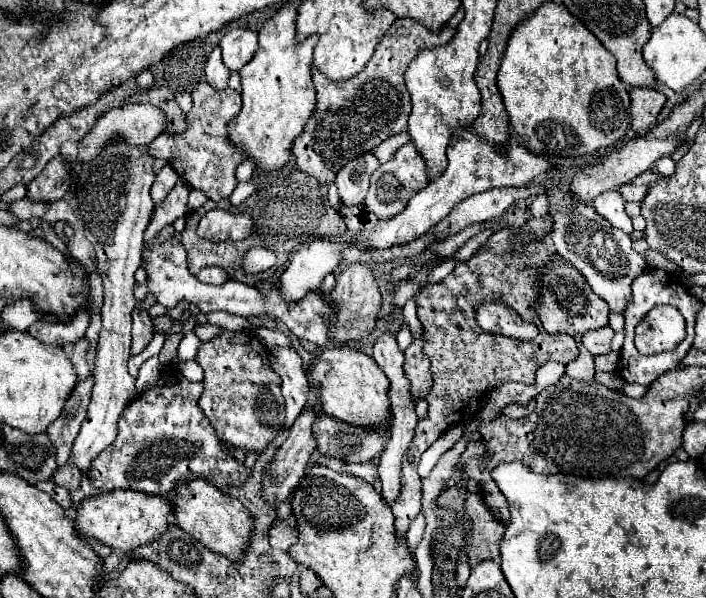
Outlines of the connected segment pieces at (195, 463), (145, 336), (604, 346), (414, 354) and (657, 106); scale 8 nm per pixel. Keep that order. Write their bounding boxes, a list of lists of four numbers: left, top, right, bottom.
[[89,366,243,496],[131,308,154,356],[583,326,615,356],[405,334,433,402],[631,88,665,134]]

